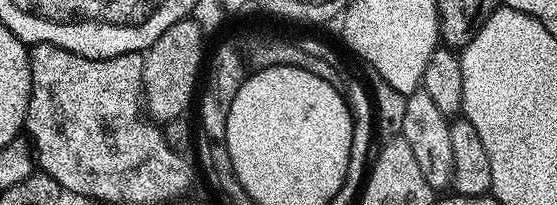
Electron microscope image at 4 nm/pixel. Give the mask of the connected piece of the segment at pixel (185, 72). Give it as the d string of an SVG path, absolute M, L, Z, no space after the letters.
M187 18L168 26L168 30L164 30L164 34L160 34L160 38L156 38L156 42L145 49L142 82L148 97L148 112L155 121L165 122L177 116L185 116L191 111L200 88L200 73L204 68L202 39L204 33L197 20Z

